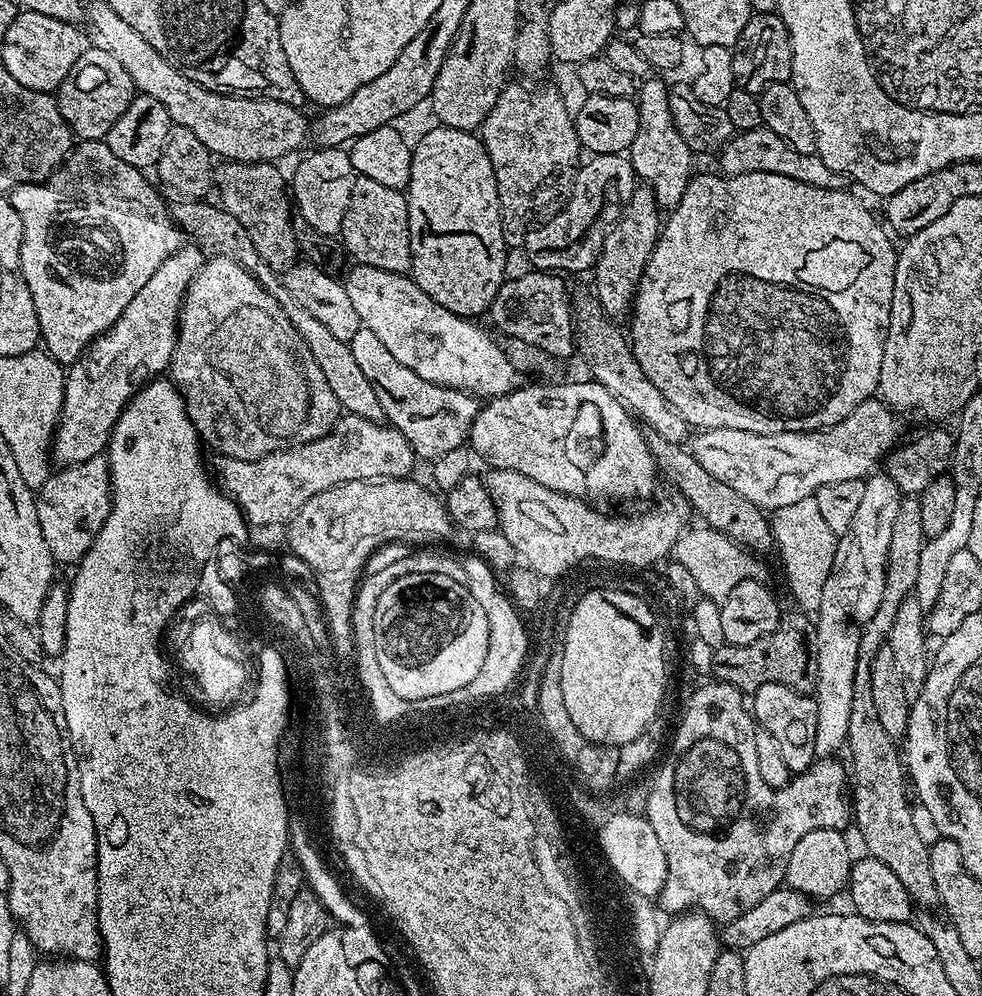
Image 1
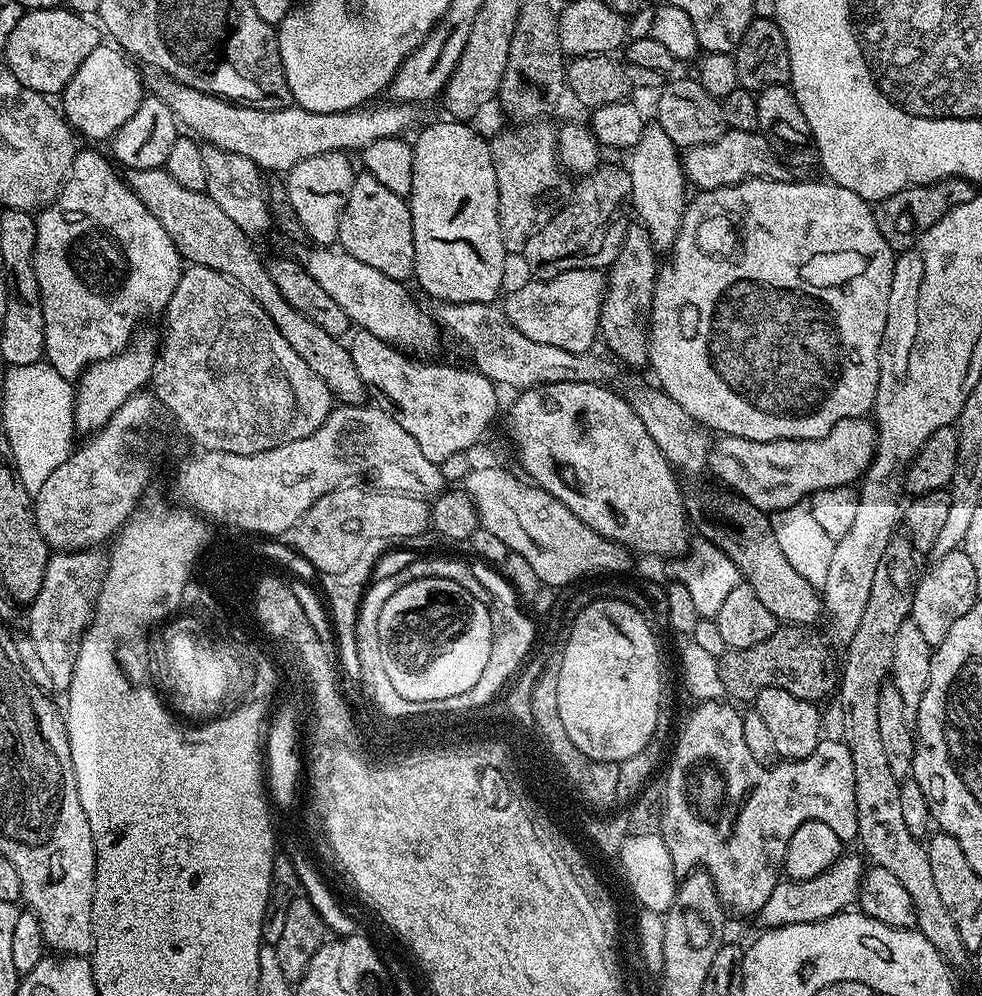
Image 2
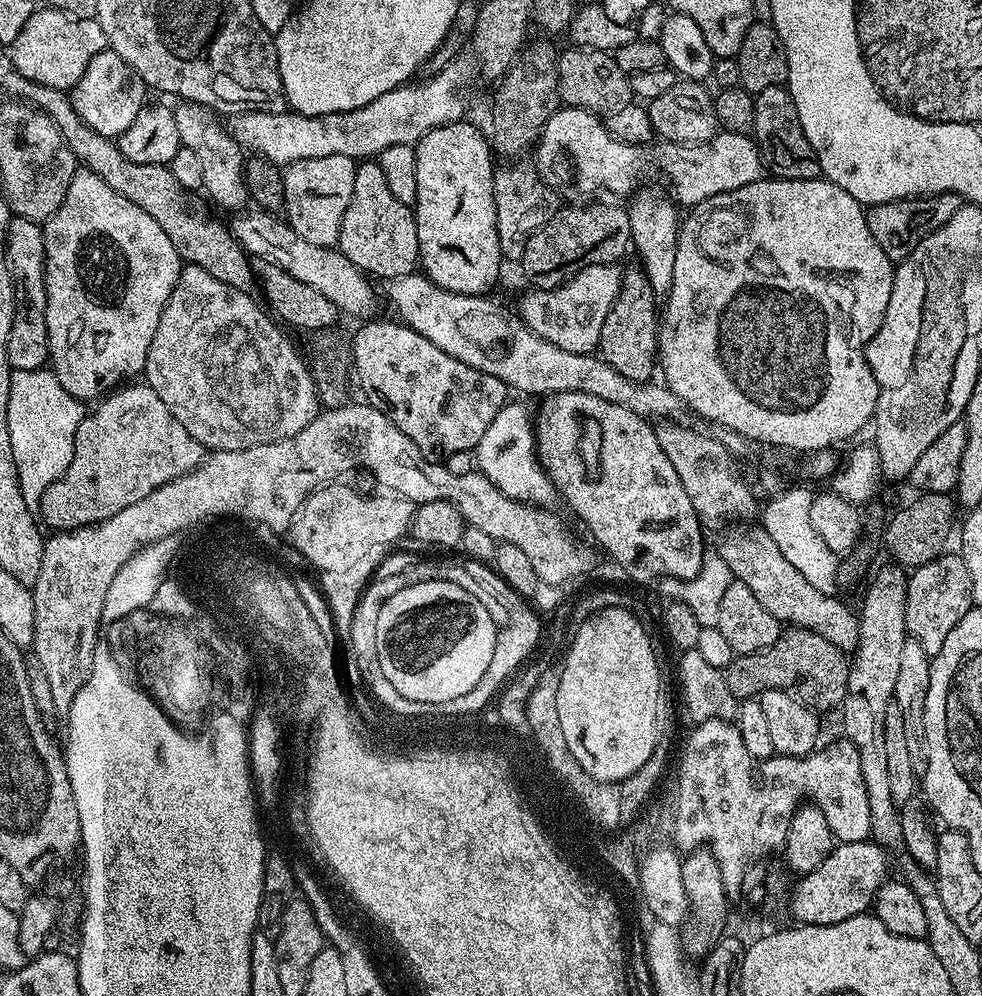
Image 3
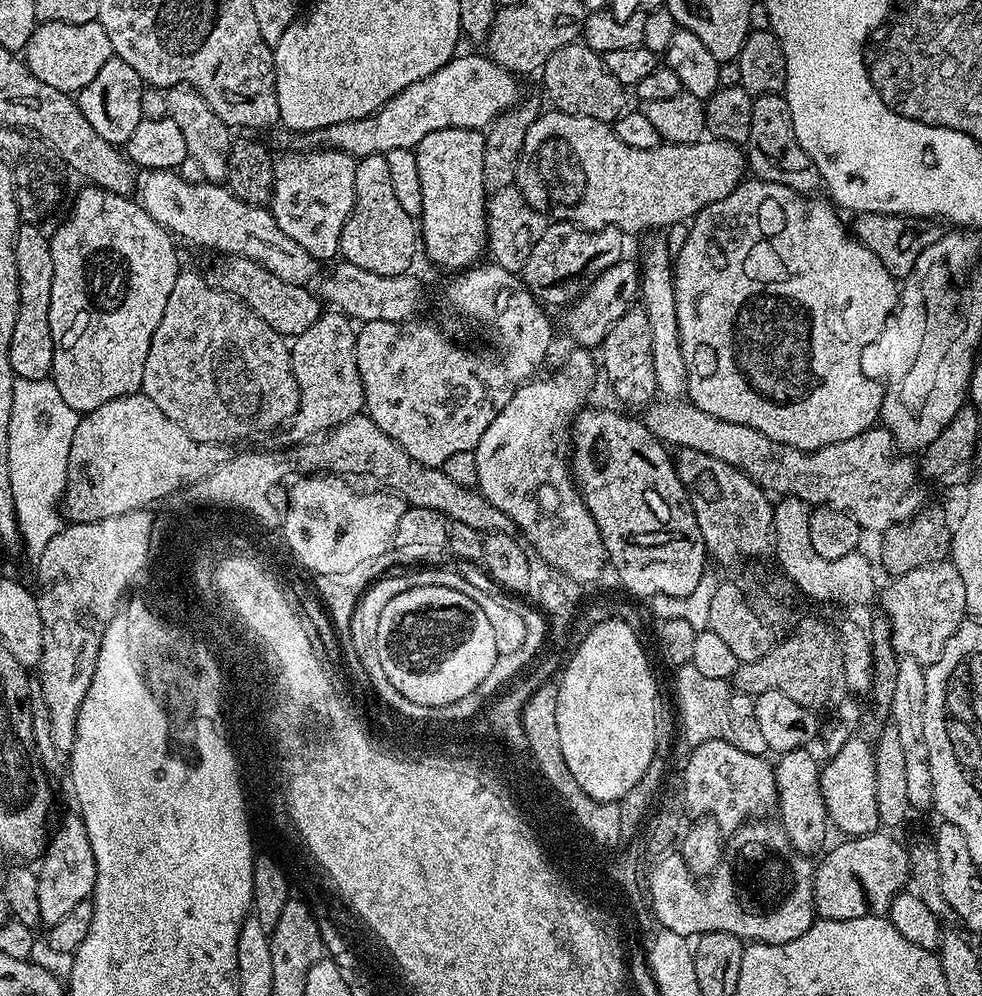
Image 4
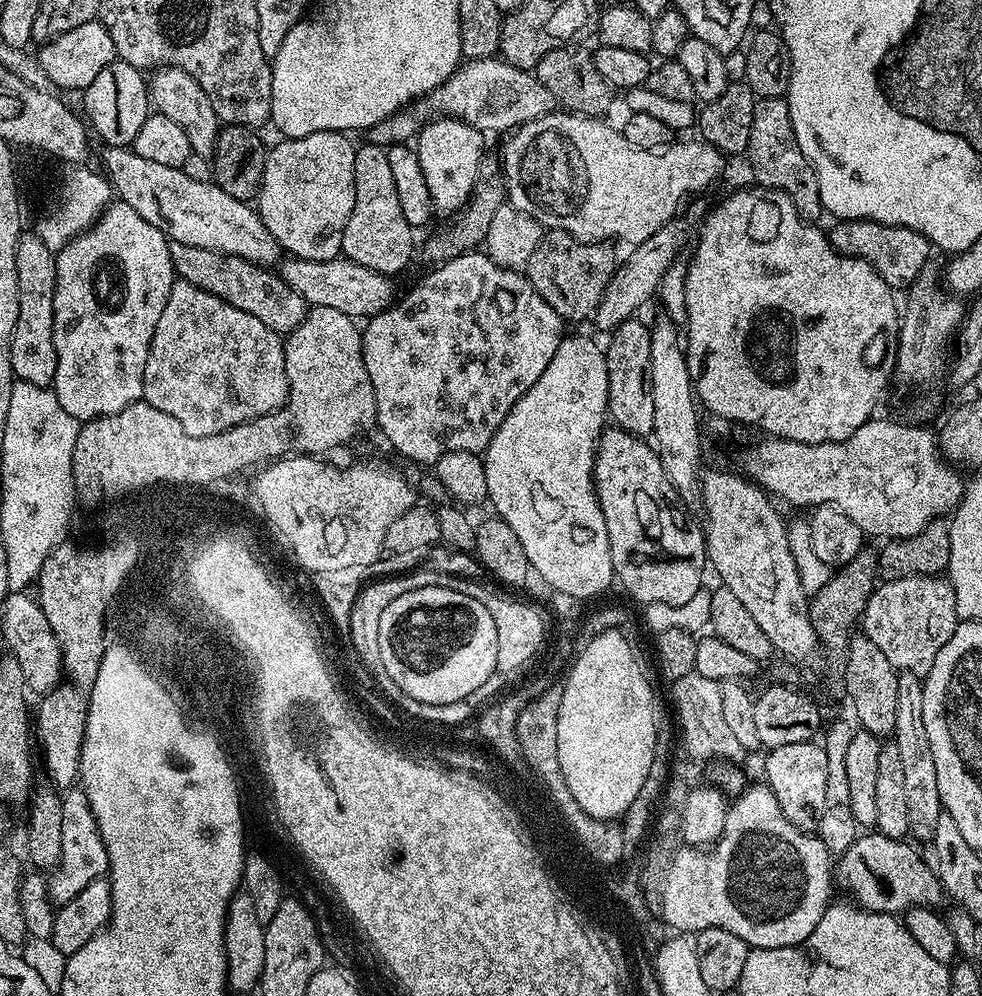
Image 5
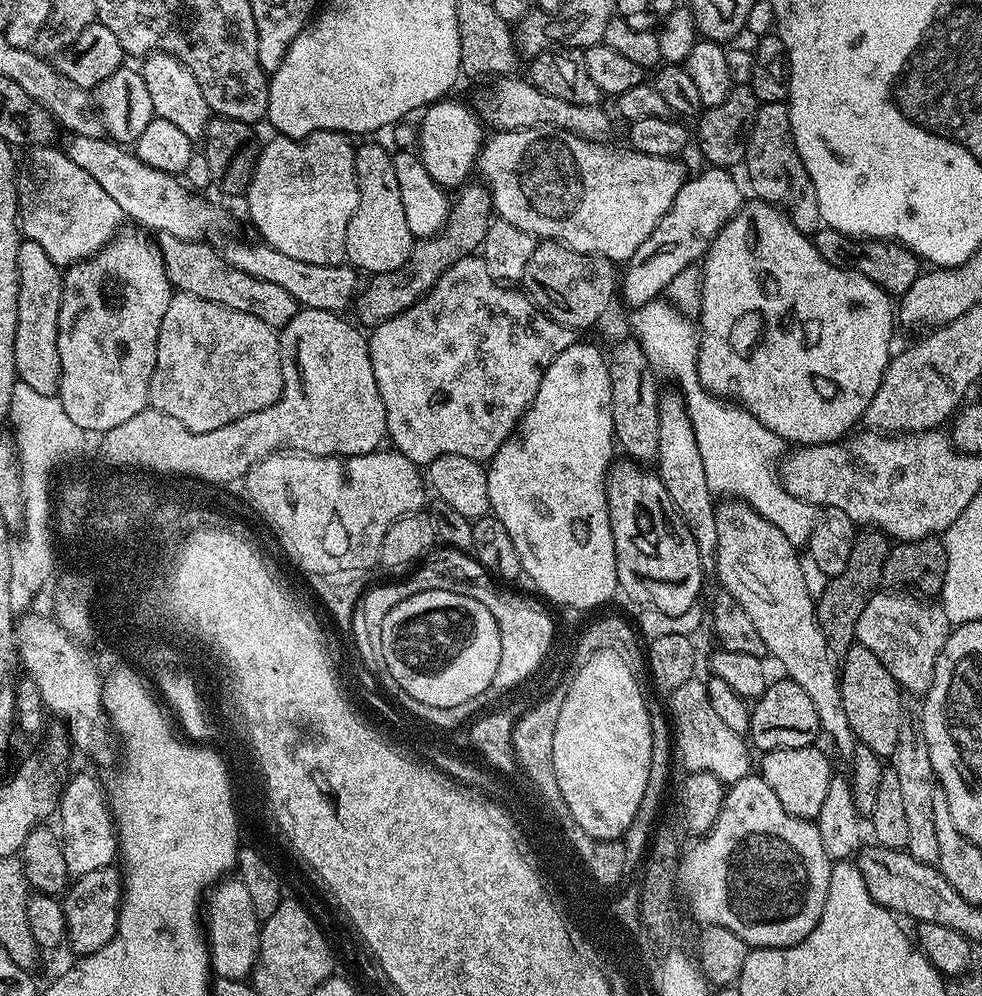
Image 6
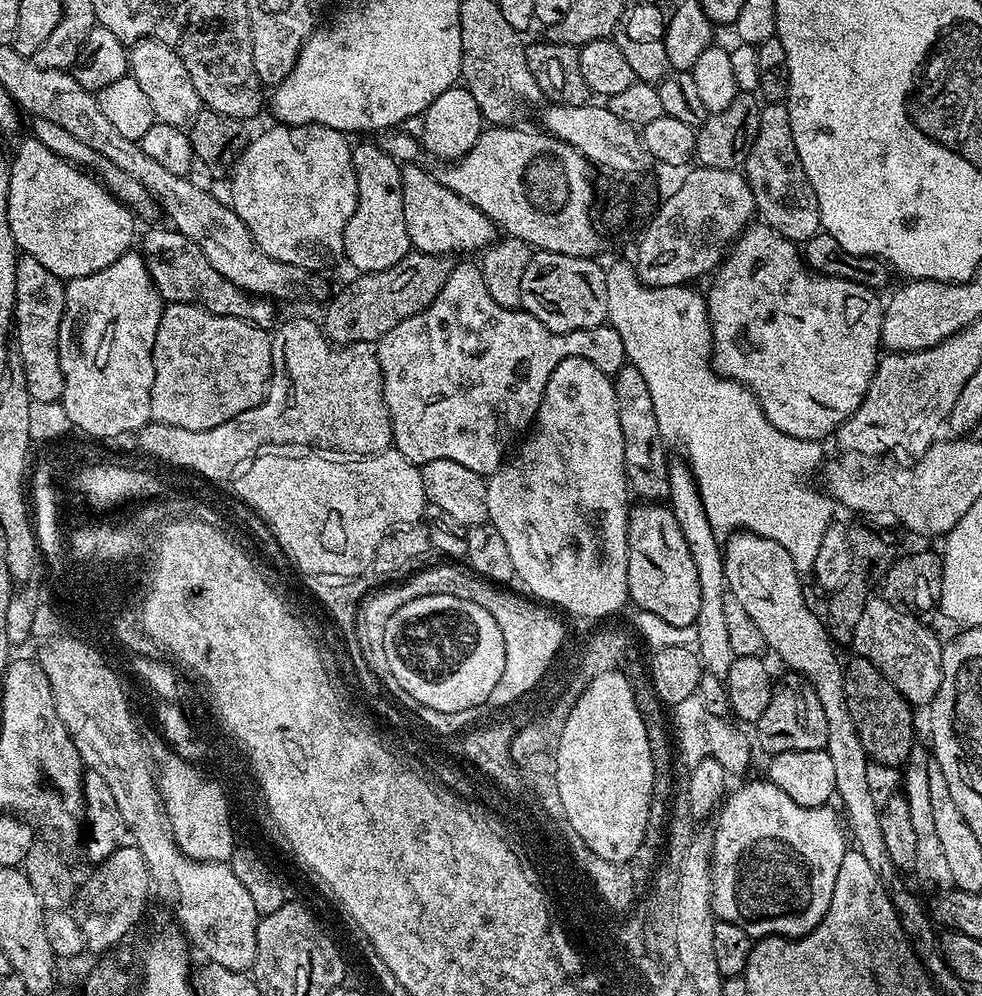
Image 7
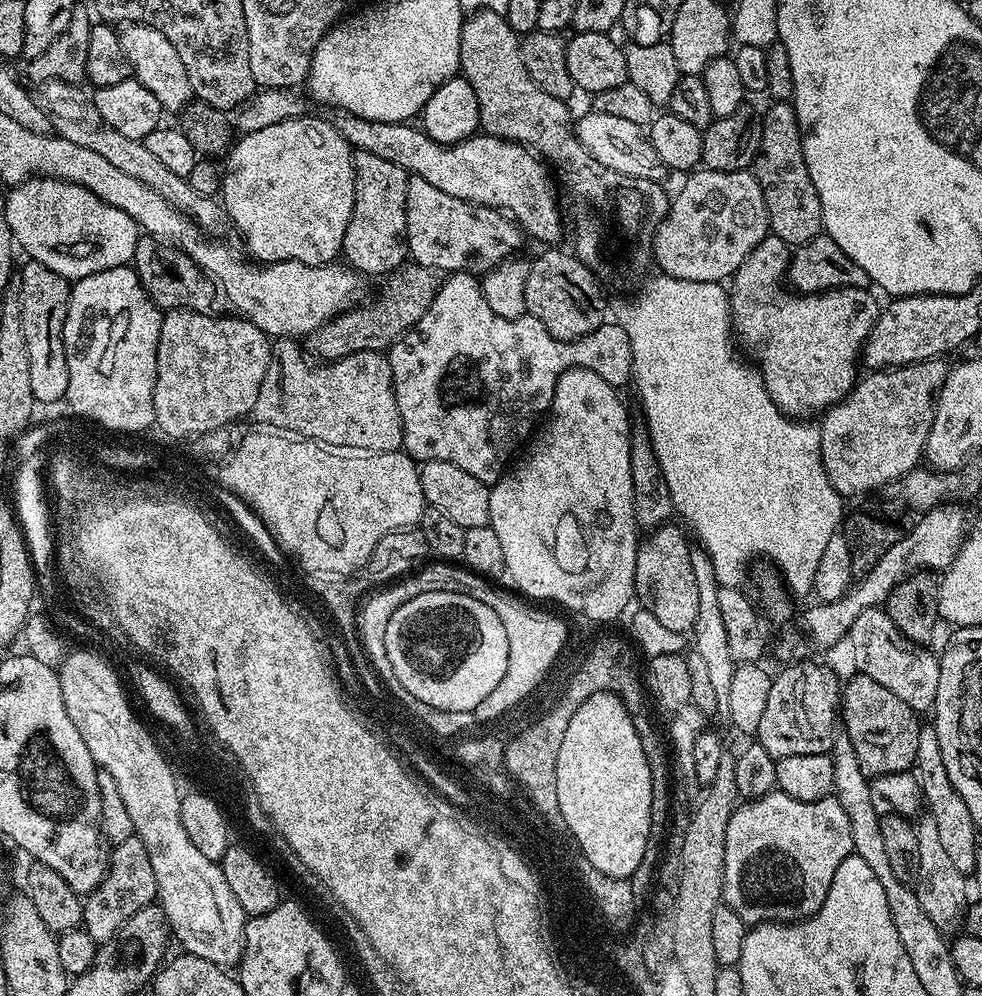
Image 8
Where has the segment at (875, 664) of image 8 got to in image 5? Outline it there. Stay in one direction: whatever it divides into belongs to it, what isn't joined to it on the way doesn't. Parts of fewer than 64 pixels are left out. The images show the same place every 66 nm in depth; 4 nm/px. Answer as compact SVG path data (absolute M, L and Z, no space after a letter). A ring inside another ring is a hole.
M940 574L907 576L877 583L876 587L872 589L872 596L862 613L863 635L868 636L870 642L874 642L874 646L878 646L878 650L882 650L882 654L886 654L886 658L890 658L890 662L897 670L912 672L921 678L928 675L930 666L934 666L934 658L938 658L938 650L942 650L942 646L946 646L950 634L954 634L957 623L952 582Z

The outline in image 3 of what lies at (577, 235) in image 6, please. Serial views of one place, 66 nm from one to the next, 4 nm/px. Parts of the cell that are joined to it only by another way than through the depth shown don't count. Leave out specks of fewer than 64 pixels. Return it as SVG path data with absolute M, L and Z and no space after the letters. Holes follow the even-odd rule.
M557 108L540 131L534 145L535 152L534 163L541 180L553 193L561 192L568 202L587 201L592 198L587 196L595 192L613 192L616 196L628 198L641 183L639 180L640 171L644 168L644 156L640 152L643 151L635 144L614 139L601 117L581 108ZM717 131L714 138L701 144L670 144L663 145L664 153L660 156L660 168L668 175L672 183L675 199L681 205L695 206L706 202L706 198L726 194L730 190L738 190L738 186L750 186L750 182L761 179L765 175L766 165L760 154L760 147L756 145L752 136L743 136L737 132Z

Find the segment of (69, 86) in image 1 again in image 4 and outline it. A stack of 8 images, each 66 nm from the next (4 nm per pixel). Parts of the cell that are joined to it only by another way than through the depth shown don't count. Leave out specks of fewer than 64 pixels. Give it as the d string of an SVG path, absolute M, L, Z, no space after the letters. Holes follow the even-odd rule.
M113 58L106 62L106 66L102 66L102 70L98 70L94 82L79 92L78 103L82 114L86 114L86 122L94 126L94 134L98 134L98 138L106 138L106 142L124 146L130 134L134 134L138 122L145 119L144 91L146 85L134 66Z

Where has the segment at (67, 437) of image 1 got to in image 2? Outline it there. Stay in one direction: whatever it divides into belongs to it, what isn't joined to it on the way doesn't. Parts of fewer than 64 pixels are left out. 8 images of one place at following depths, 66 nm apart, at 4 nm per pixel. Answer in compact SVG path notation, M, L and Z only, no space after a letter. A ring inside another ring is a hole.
M142 332L118 354L94 362L80 375L80 379L75 381L73 426L77 433L101 432L124 402L131 396L137 396L145 391L151 385L152 375L156 372L158 336L157 333L155 336L152 332Z

